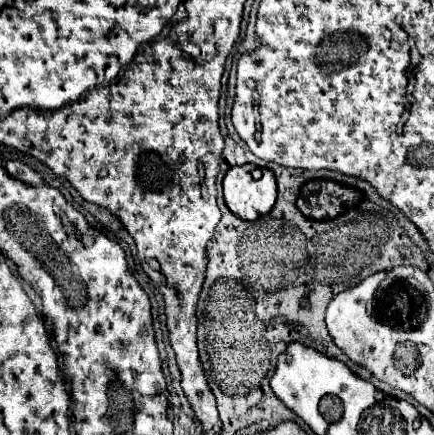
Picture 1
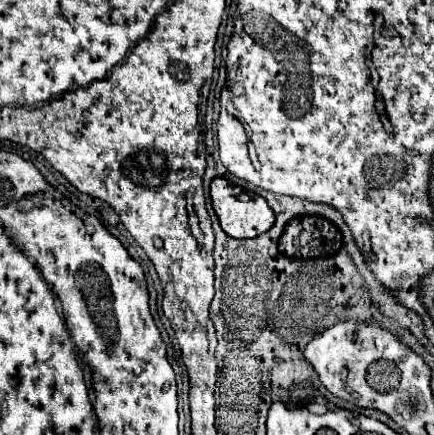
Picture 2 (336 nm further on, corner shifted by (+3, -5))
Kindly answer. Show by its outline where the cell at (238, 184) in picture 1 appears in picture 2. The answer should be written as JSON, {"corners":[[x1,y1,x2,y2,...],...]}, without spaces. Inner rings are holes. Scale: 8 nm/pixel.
{"corners":[[217,177,217,179,211,181,211,199,213,199,213,209,215,209,217,217,219,217,219,225,229,237,253,239,257,235,269,231,271,225,275,223,275,215,273,215,271,207,267,205,265,199,241,189,239,185,229,183,223,177]]}

